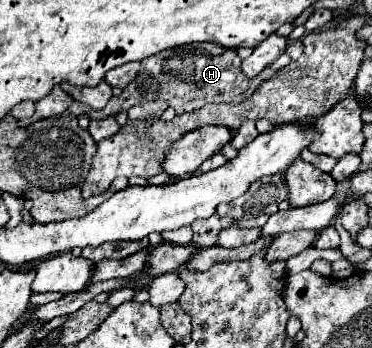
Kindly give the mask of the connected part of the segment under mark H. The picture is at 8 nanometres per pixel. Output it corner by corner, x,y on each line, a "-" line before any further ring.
195,42
195,44
185,44
185,46
163,50
155,56
141,60
141,70
139,70
137,78
123,88
121,96
113,96
105,108
91,110
89,106
83,106
81,102
73,102
69,106
69,112
75,116
87,114
89,118
97,120
97,118
115,116
117,112
129,110
135,104
145,104
145,102
153,102
153,100
165,100
179,114
199,110
205,104
217,104
217,102
241,104
247,98
251,98
255,88
263,80
271,78
273,72
275,70
269,66
259,76
245,78
245,74
241,72
241,58
237,56
235,50
223,48
223,46
211,44
211,42

